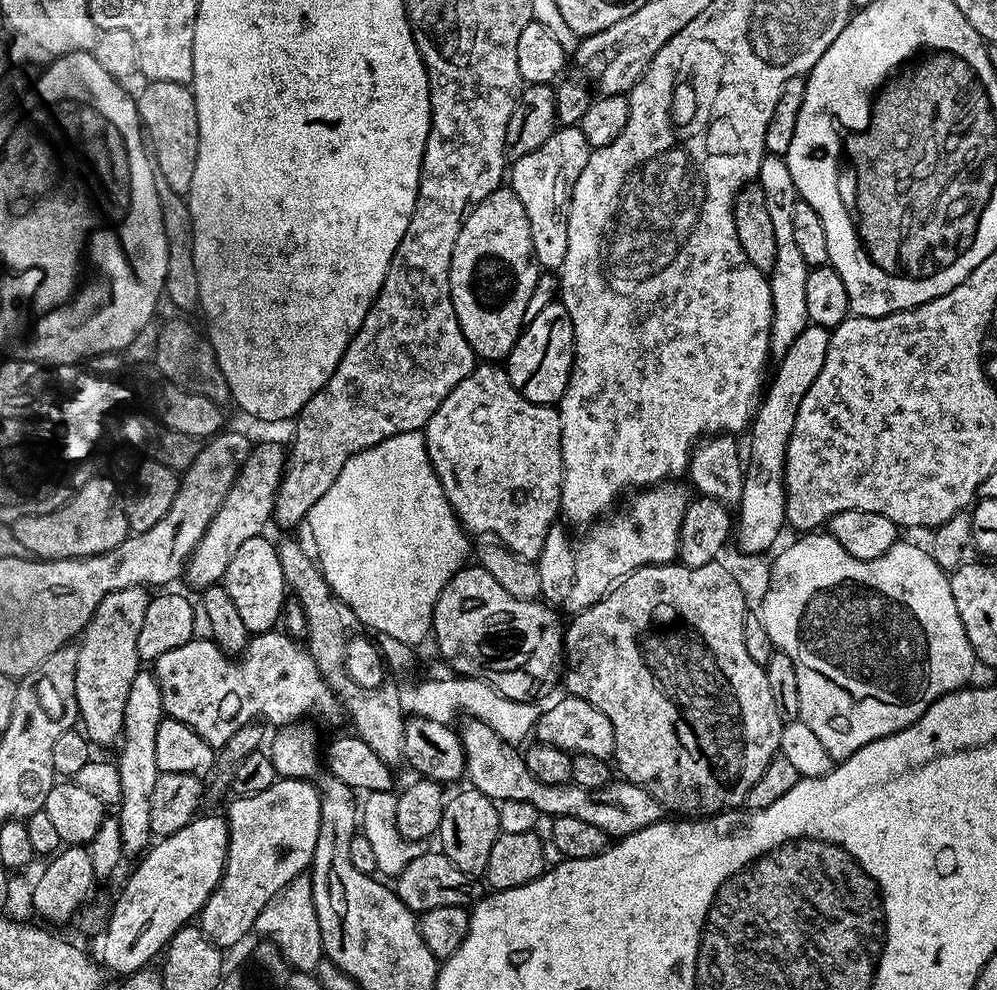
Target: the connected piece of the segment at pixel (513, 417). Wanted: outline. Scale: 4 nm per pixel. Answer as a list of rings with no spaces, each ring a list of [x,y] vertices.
[[[484,362],[450,390],[422,431],[428,457],[442,482],[442,490],[465,529],[472,534],[477,532],[480,538],[491,538],[506,545],[522,558],[535,561],[548,532],[561,515],[564,463],[559,411],[553,405],[535,404],[522,398],[499,363]]]

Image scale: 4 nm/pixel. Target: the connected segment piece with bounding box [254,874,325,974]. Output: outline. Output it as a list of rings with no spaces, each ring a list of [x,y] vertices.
[[[301,874],[292,879],[284,889],[258,914],[255,935],[267,938],[280,949],[284,959],[299,972],[315,973],[320,959],[324,958],[322,930],[318,928],[318,914],[312,897],[312,882],[307,875]]]

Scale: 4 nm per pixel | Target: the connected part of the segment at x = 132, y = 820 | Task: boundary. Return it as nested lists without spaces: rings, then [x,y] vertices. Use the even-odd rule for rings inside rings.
[[[141,670],[134,674],[134,682],[130,686],[122,733],[124,749],[120,752],[120,760],[115,761],[124,791],[124,798],[118,805],[118,819],[120,829],[124,832],[124,855],[128,858],[139,857],[153,839],[150,830],[150,793],[153,792],[154,782],[158,782],[161,774],[158,754],[154,754],[154,742],[158,742],[158,726],[164,719],[166,717],[162,706],[162,690],[158,686],[156,673],[152,670]]]

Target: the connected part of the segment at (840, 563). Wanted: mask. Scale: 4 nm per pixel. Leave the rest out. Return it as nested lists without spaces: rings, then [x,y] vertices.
[[[813,530],[799,537],[789,548],[775,553],[770,574],[769,589],[765,600],[758,611],[762,626],[766,626],[766,634],[770,634],[773,649],[784,652],[794,662],[794,674],[798,674],[798,702],[800,703],[800,719],[814,730],[815,736],[822,741],[822,746],[832,755],[833,761],[848,760],[862,746],[874,742],[878,738],[886,738],[906,726],[910,726],[938,698],[956,692],[969,683],[972,667],[977,667],[976,655],[972,652],[970,642],[966,638],[966,630],[962,630],[962,618],[958,618],[958,606],[954,606],[954,594],[949,573],[943,572],[934,562],[931,551],[927,547],[919,548],[916,544],[897,544],[886,554],[873,560],[854,558],[837,540],[824,530]]]

